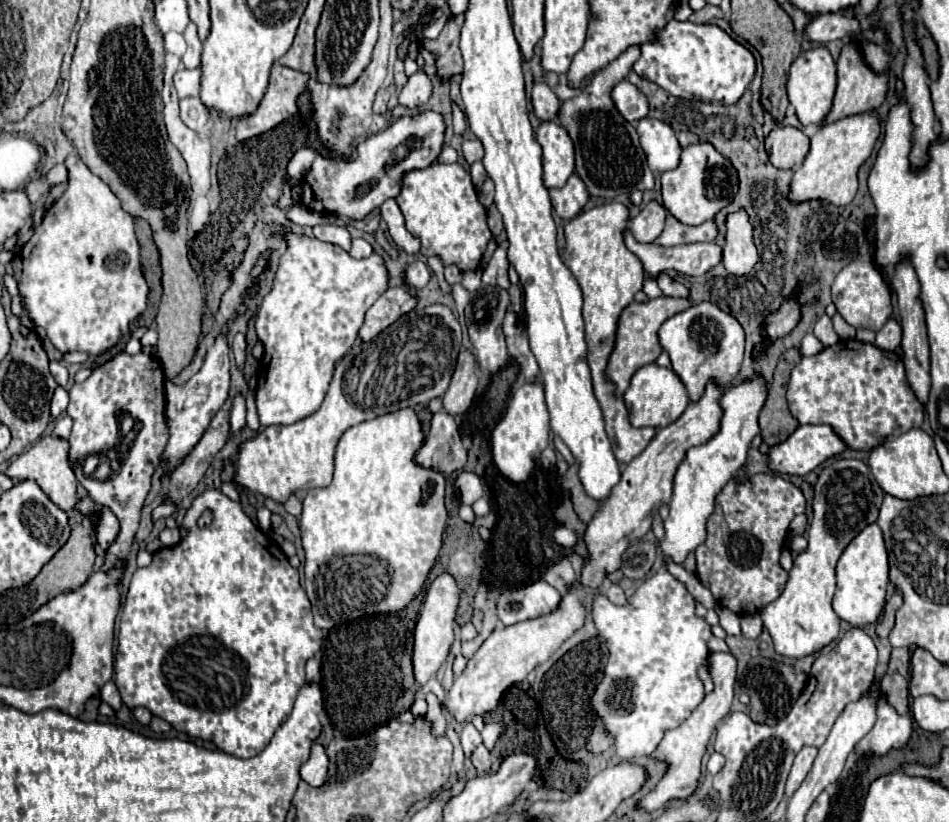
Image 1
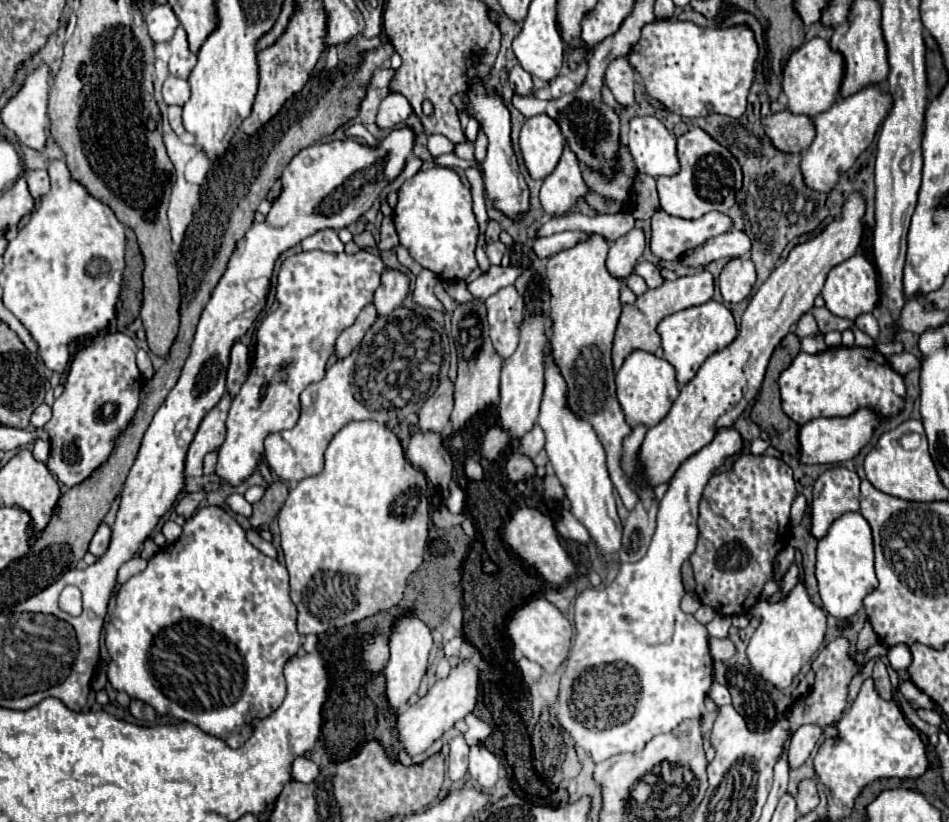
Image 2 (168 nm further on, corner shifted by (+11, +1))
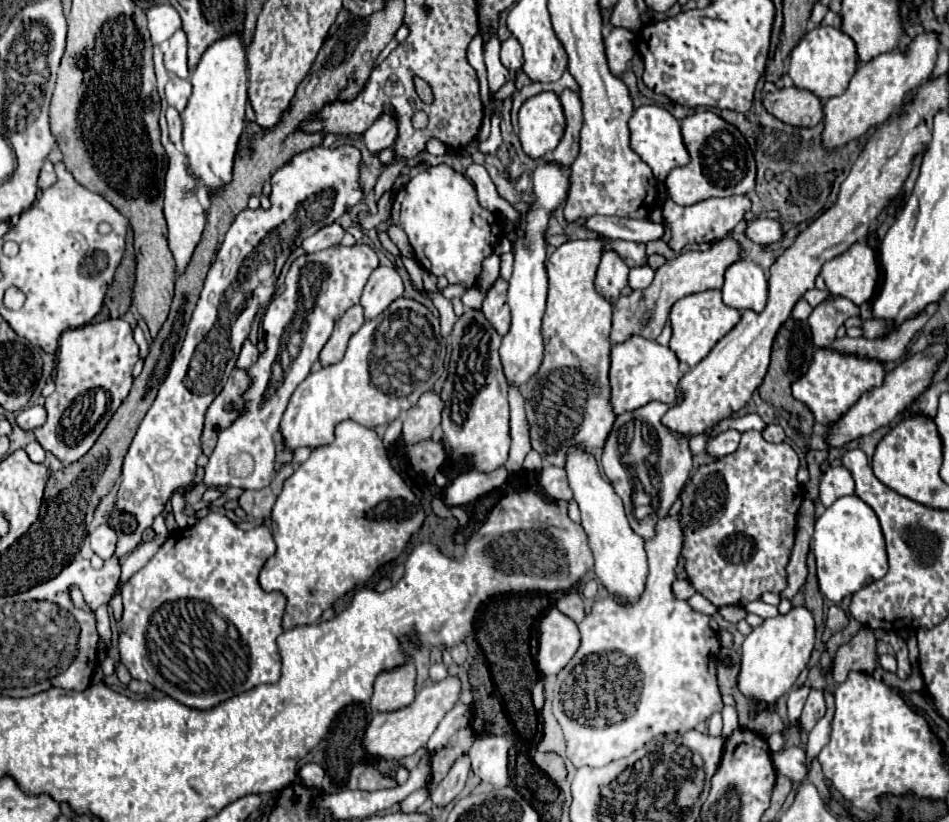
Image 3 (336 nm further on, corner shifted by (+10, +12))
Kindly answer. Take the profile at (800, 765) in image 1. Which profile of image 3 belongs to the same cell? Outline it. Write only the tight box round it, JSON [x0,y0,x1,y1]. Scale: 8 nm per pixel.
[799,689,827,733]

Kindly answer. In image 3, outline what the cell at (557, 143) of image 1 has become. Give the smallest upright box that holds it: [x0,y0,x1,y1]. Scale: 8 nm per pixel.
[519,93,565,159]

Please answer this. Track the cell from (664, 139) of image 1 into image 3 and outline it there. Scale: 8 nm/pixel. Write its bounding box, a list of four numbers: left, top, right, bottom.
[629,105,689,181]

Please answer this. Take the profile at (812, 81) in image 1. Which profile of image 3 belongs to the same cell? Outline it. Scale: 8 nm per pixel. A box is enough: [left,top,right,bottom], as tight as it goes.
[789,25,857,101]

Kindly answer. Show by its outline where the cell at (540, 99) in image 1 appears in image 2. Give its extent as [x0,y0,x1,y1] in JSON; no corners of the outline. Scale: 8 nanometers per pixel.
[508,64,532,96]

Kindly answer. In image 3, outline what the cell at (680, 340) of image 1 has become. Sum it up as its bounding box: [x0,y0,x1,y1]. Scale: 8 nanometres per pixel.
[669,291,741,367]

